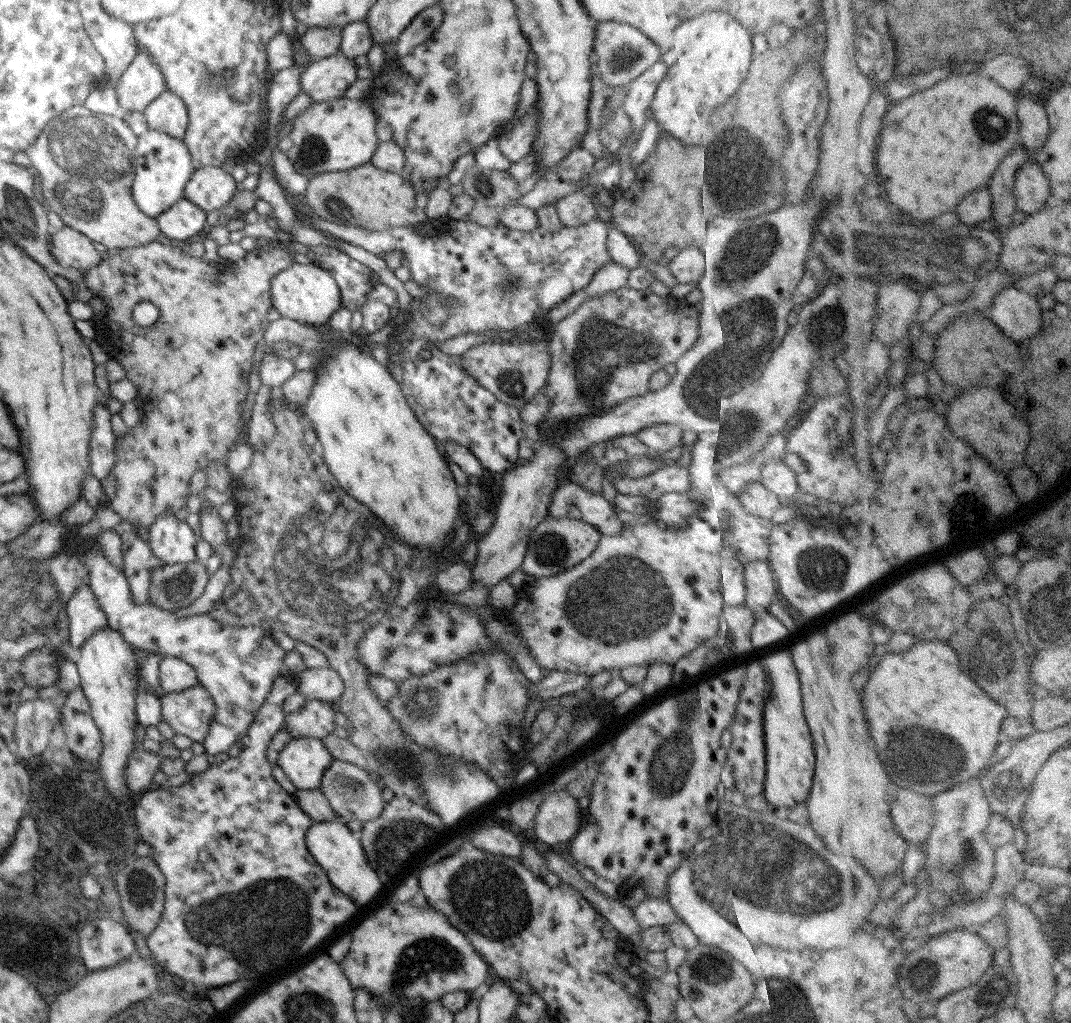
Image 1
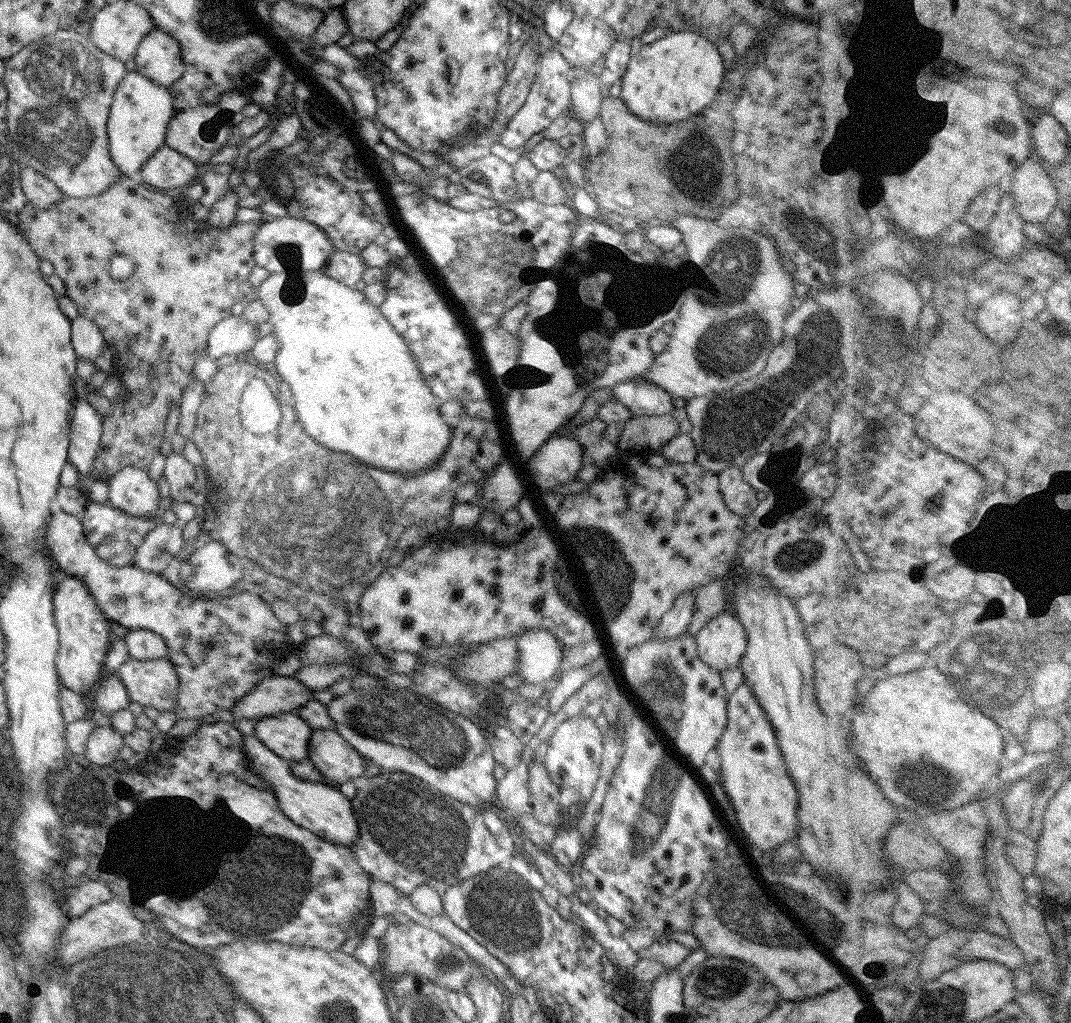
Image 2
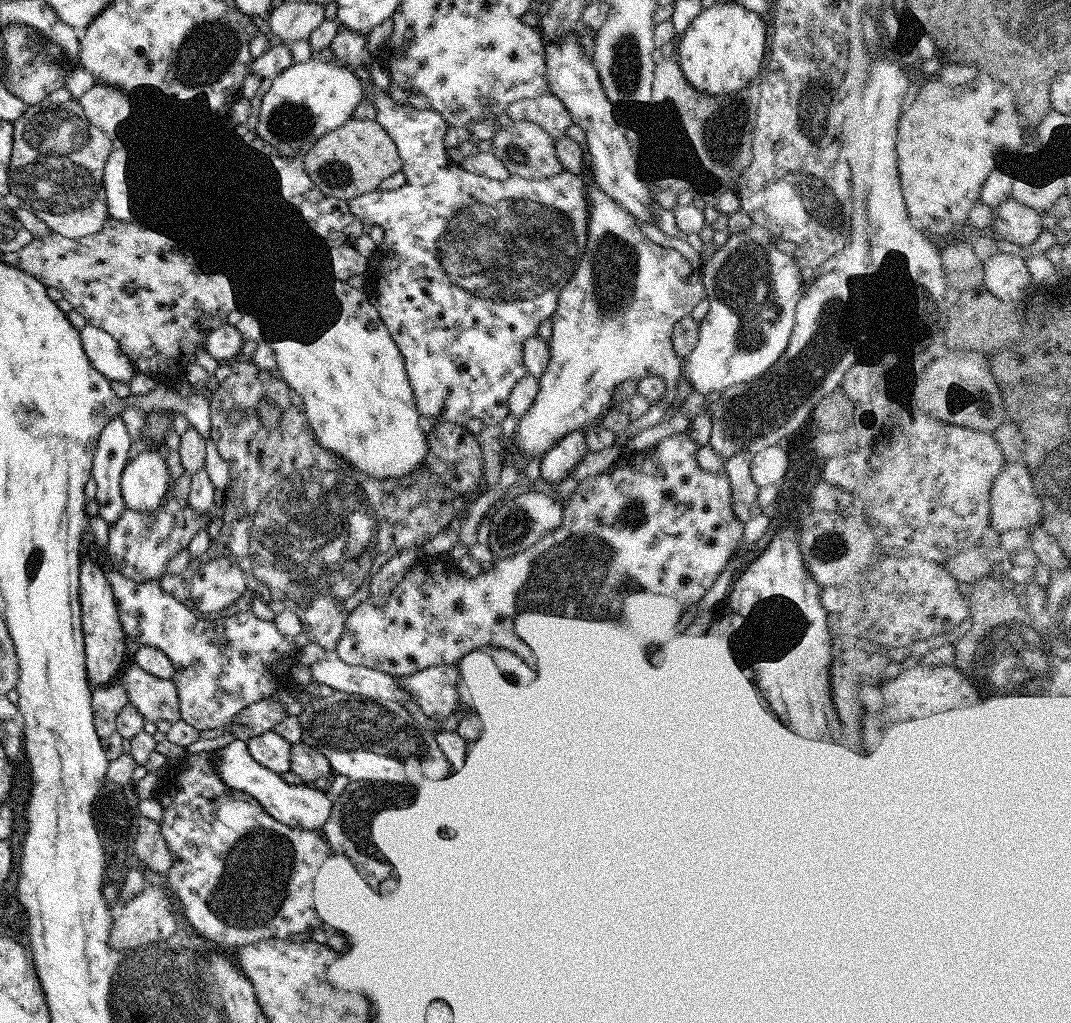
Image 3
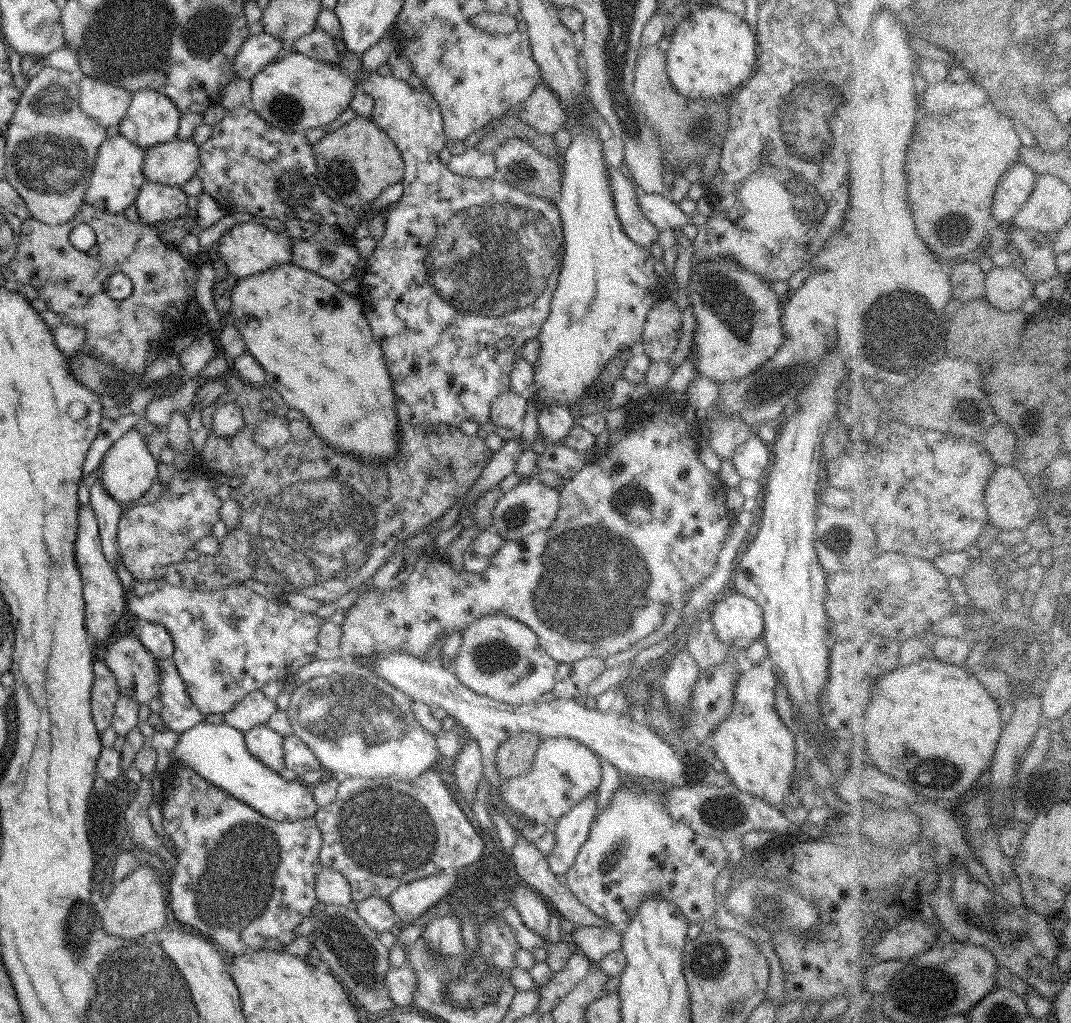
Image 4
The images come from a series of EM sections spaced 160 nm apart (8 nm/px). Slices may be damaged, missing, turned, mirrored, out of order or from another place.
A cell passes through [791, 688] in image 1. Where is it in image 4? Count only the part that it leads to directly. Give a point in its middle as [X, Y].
[759, 753]

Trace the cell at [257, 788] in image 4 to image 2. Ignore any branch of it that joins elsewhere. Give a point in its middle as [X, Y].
[319, 807]

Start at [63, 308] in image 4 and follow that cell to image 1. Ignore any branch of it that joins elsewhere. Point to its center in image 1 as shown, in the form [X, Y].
[193, 368]

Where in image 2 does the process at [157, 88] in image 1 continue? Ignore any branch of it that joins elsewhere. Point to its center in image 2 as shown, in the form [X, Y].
[117, 29]

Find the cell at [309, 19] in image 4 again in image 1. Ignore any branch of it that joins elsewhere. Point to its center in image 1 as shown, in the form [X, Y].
[319, 43]

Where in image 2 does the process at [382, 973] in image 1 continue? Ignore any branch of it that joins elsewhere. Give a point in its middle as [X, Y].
[414, 950]

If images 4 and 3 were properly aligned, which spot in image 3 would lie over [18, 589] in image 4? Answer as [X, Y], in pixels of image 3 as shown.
[12, 605]

